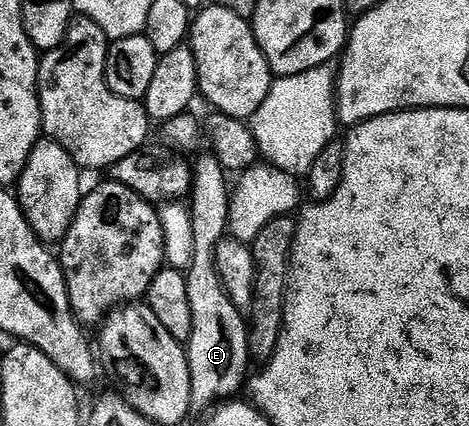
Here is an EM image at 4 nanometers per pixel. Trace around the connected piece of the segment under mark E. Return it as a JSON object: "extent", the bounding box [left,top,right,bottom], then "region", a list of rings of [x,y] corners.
{"extent":[185,151,249,410],"region":[[[207,151],[196,160],[193,165],[191,178],[191,192],[189,194],[189,212],[191,214],[191,230],[195,246],[191,252],[191,267],[186,270],[185,276],[188,287],[189,308],[192,312],[192,334],[186,341],[185,348],[188,357],[189,379],[192,383],[192,410],[210,410],[228,399],[234,398],[239,388],[244,388],[248,380],[247,365],[249,366],[249,354],[247,351],[248,322],[244,314],[229,299],[225,287],[221,283],[219,273],[215,270],[215,248],[217,243],[228,236],[227,224],[231,221],[231,193],[227,190],[228,174],[223,164],[215,157],[214,152]]]}

